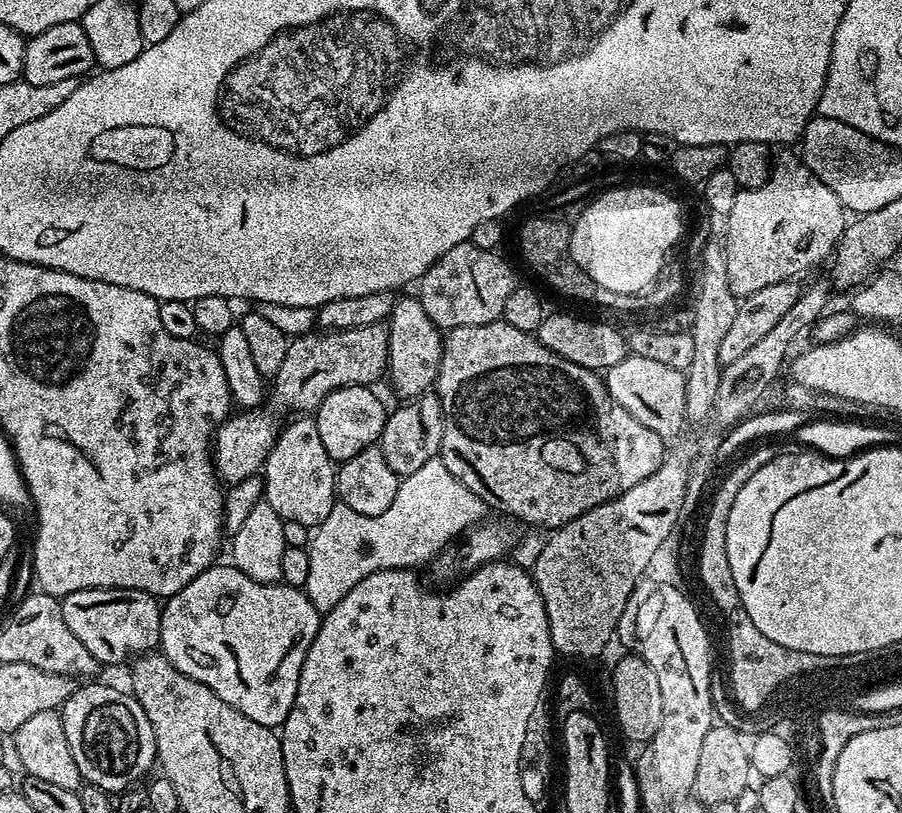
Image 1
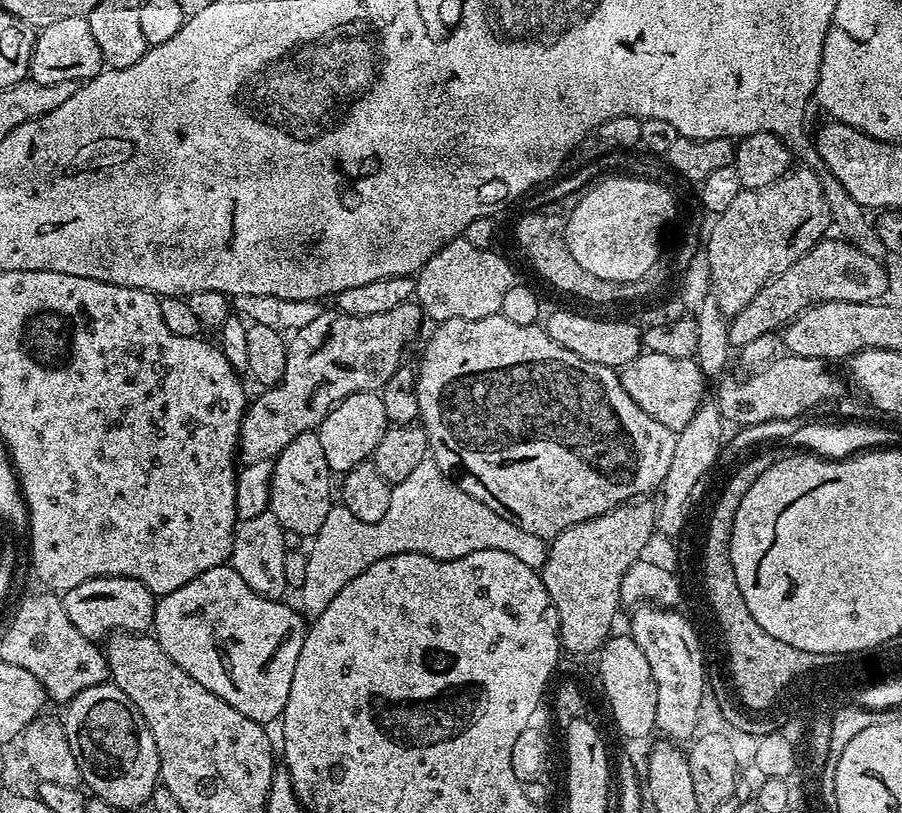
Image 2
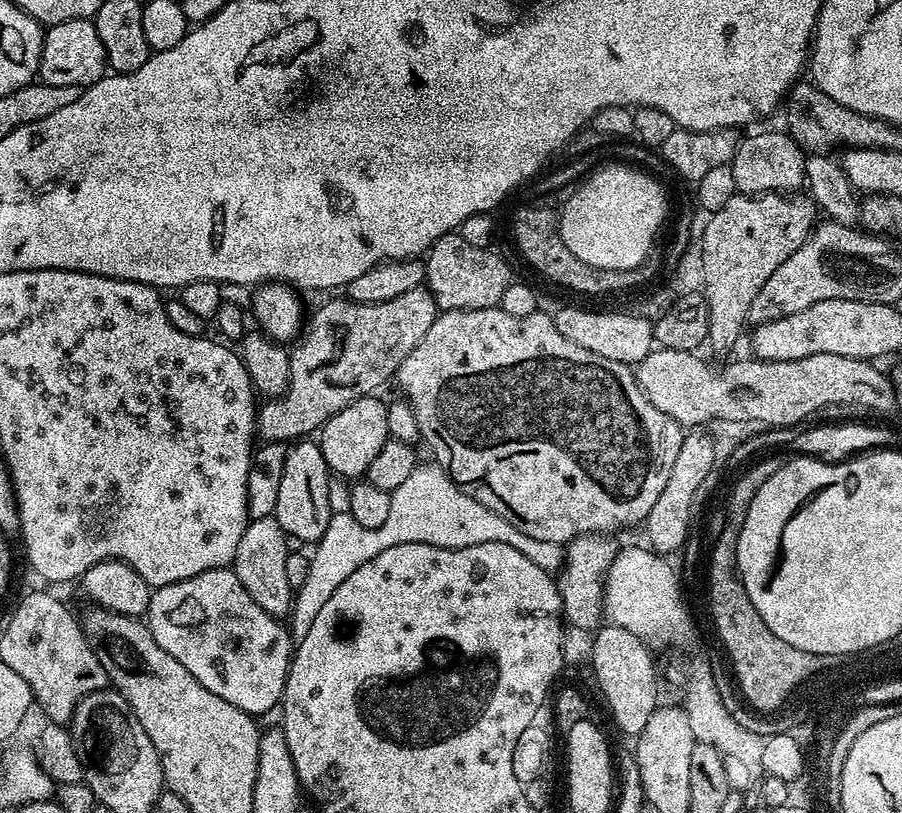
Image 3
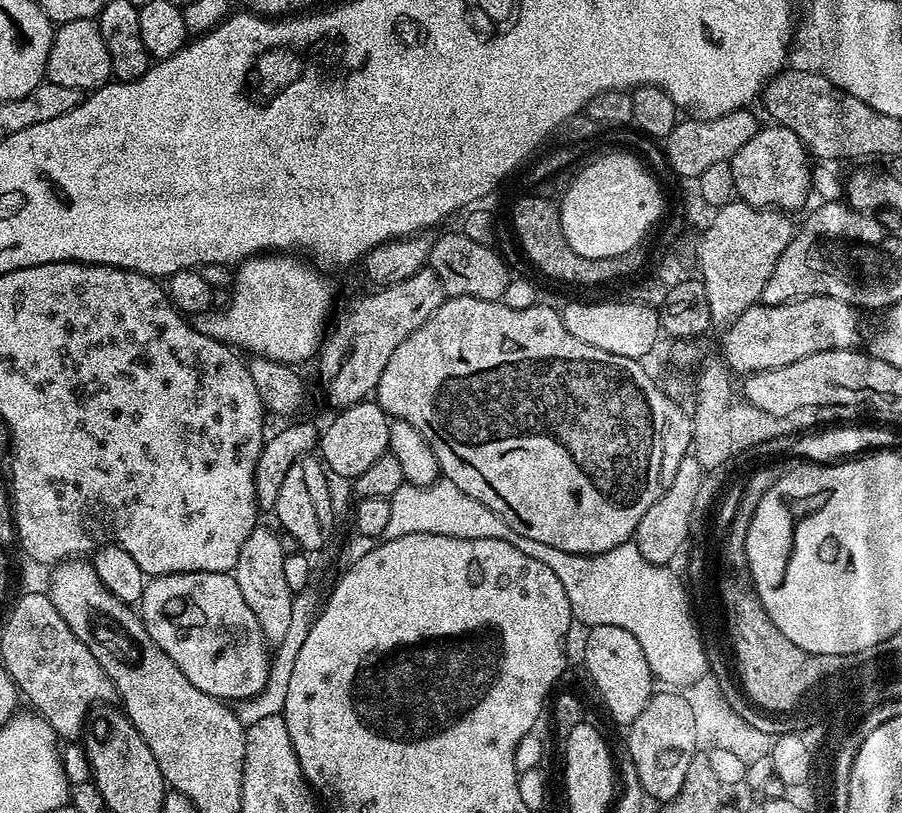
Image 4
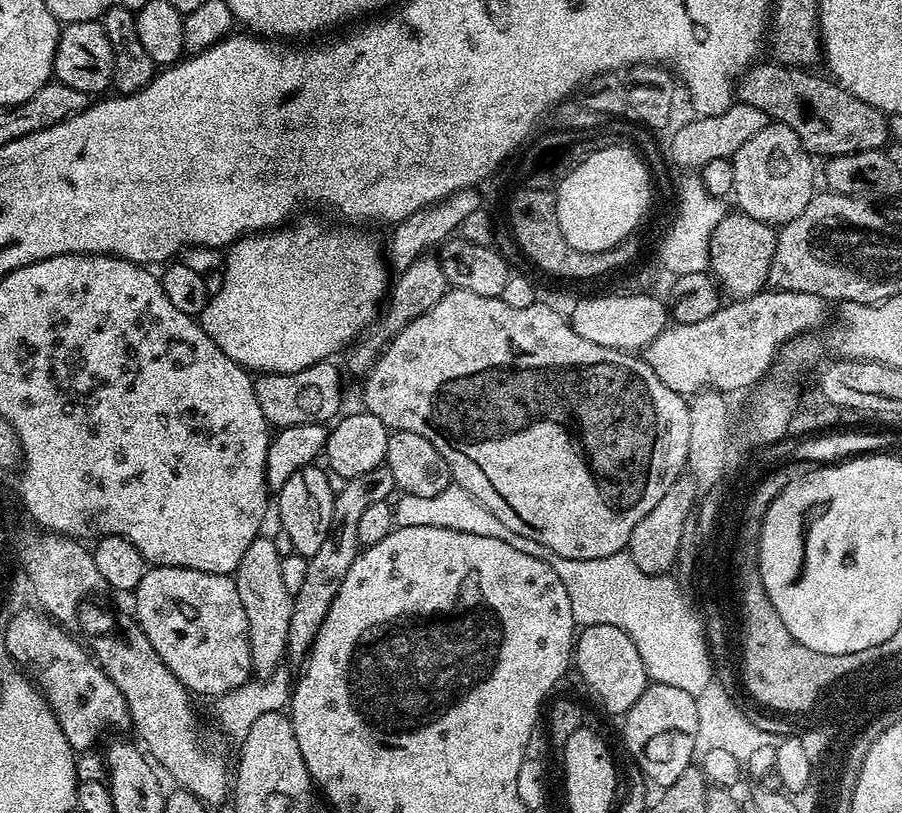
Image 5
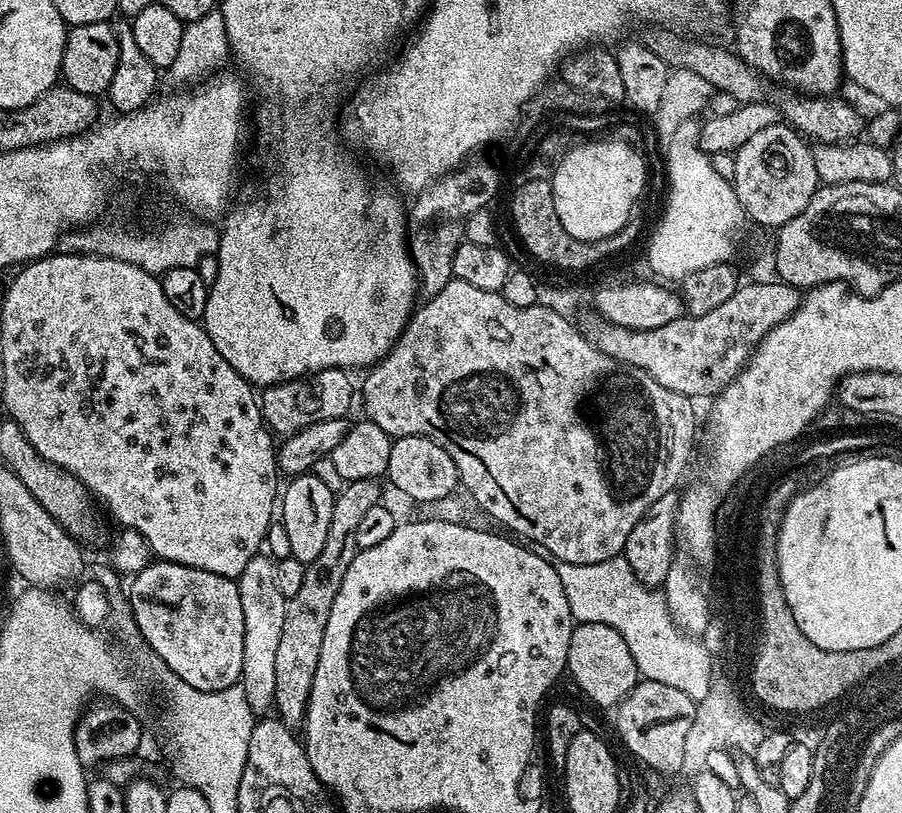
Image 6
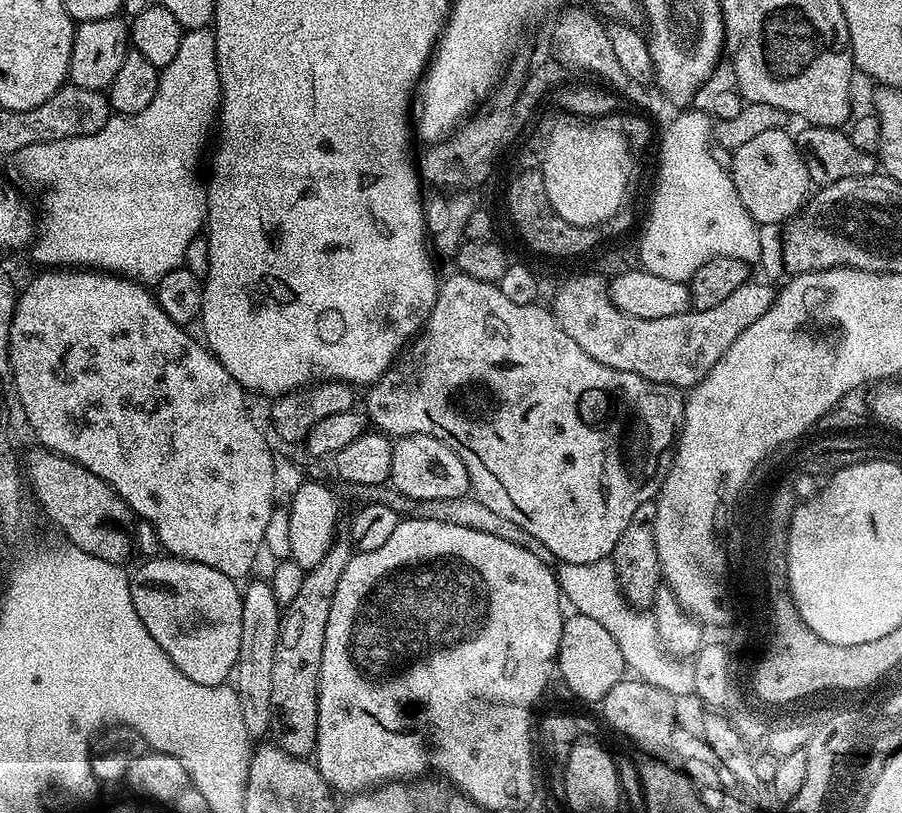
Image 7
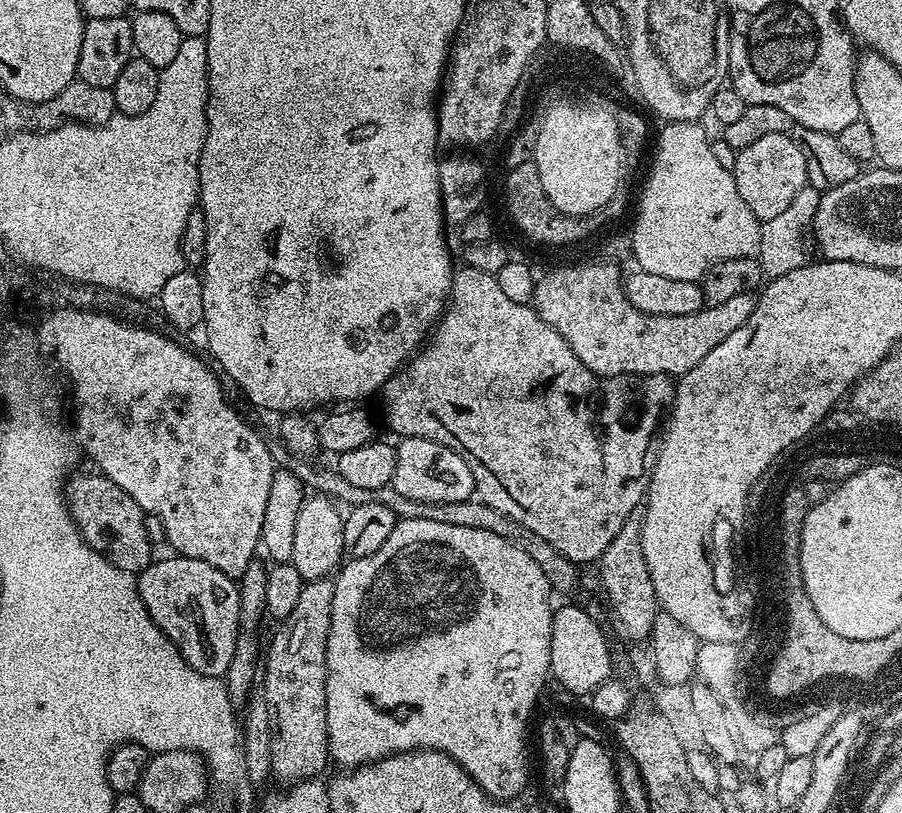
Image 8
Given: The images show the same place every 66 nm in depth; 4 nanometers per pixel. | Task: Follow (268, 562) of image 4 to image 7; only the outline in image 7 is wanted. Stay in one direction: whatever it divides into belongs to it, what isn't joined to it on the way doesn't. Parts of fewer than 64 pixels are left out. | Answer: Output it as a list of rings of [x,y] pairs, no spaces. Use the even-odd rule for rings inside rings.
[[[267,579],[251,580],[242,588],[242,642],[238,646],[234,687],[242,706],[246,734],[252,741],[260,742],[272,727],[270,694],[274,690],[274,650],[280,637],[282,605],[274,598],[274,590]]]

